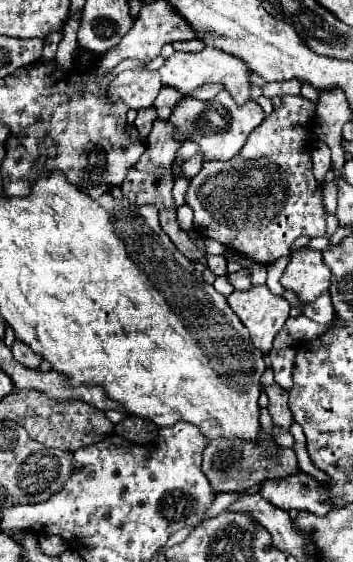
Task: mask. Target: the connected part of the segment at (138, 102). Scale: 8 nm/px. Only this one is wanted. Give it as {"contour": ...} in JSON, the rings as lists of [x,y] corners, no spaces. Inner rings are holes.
{"contour":[[[124,71],[106,89],[110,101],[124,101],[128,109],[144,109],[154,103],[162,89],[158,71]]]}

